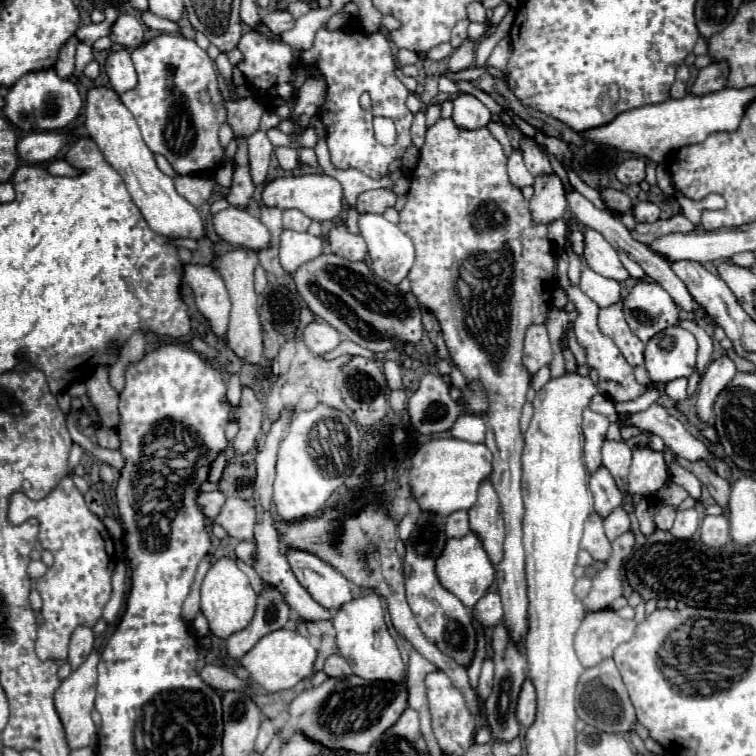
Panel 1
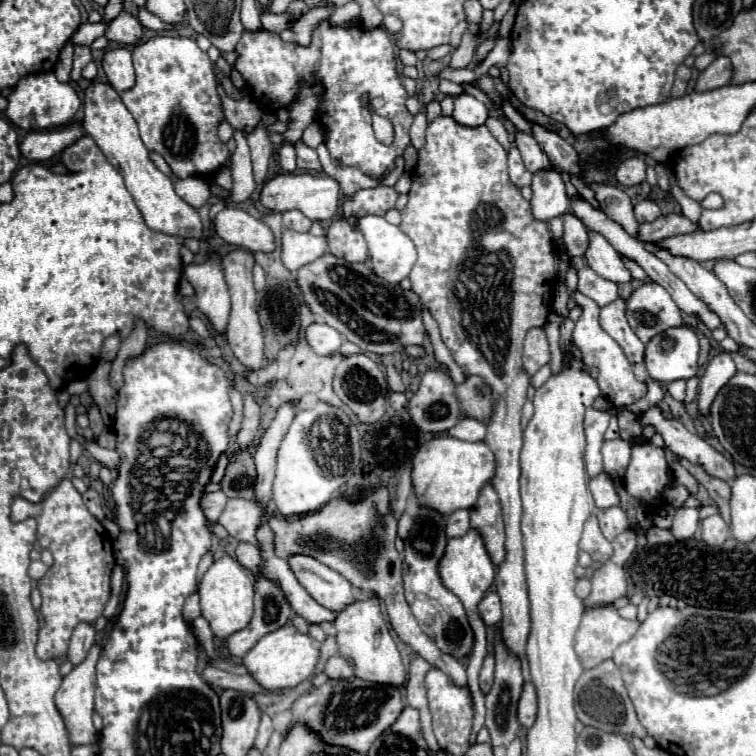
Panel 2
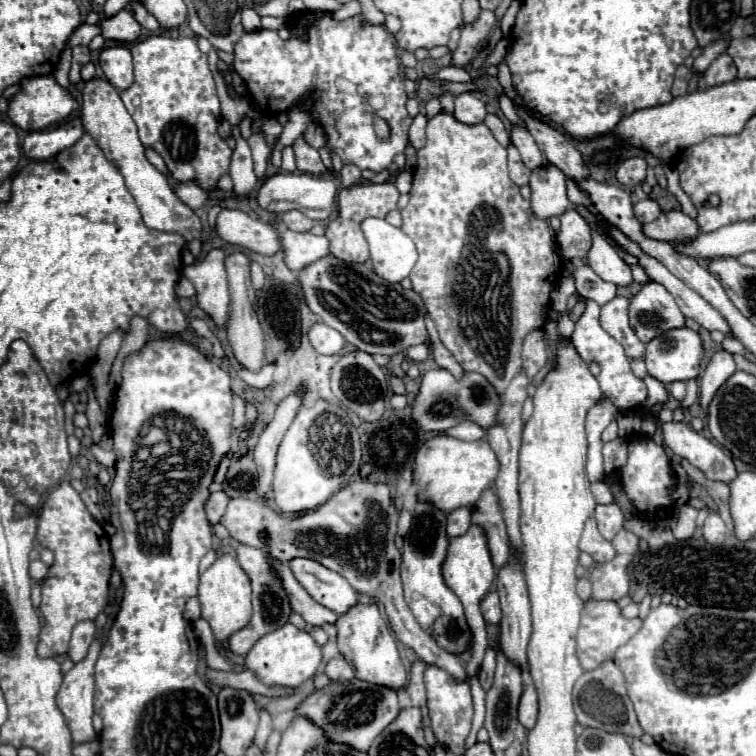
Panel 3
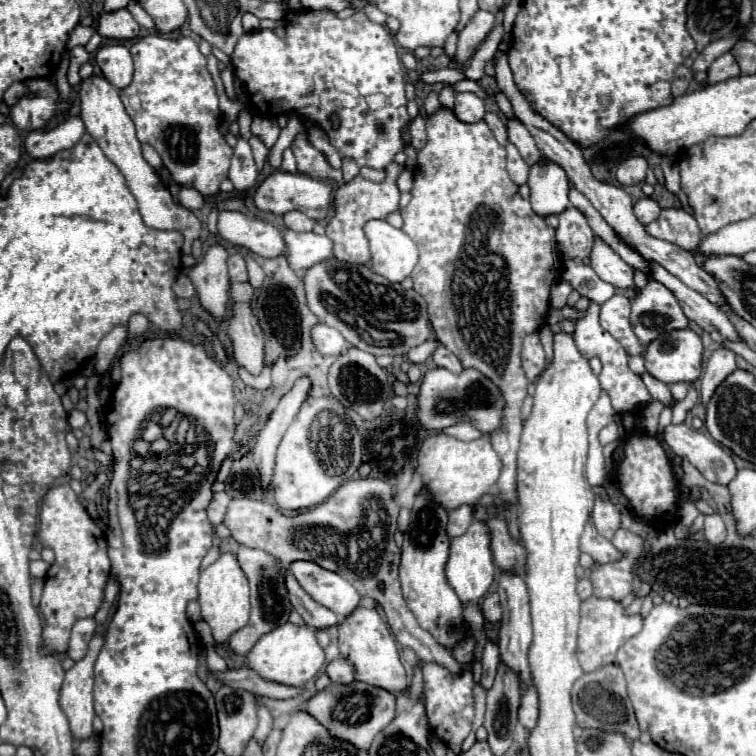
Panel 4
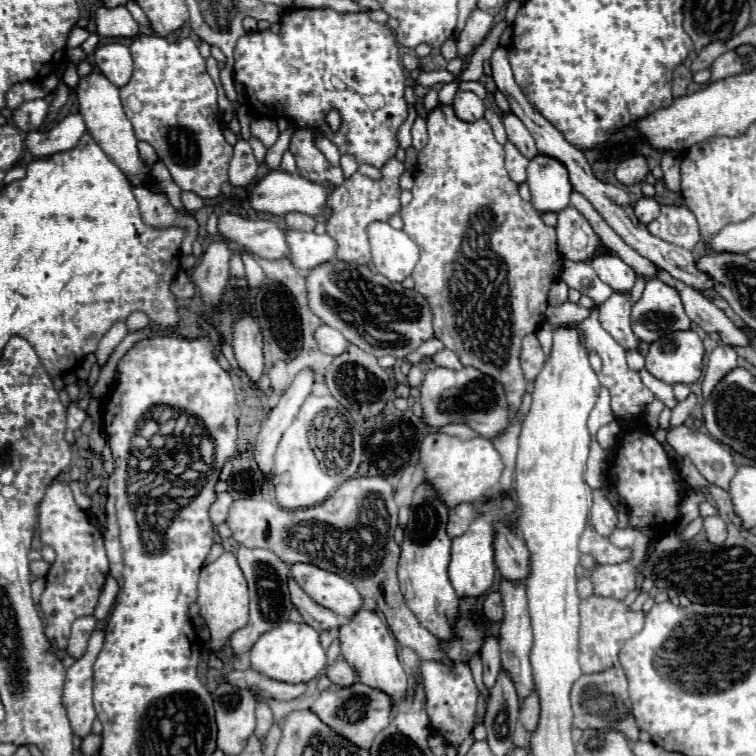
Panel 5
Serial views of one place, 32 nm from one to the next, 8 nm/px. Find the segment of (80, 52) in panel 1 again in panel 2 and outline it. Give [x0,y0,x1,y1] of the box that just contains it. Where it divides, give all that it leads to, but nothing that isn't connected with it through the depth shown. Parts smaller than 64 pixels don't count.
[70,46,90,82]

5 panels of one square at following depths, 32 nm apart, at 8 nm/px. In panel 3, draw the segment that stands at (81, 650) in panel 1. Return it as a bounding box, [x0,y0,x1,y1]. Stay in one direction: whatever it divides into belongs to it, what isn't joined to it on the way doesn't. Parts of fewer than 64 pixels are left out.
[68,620,96,662]

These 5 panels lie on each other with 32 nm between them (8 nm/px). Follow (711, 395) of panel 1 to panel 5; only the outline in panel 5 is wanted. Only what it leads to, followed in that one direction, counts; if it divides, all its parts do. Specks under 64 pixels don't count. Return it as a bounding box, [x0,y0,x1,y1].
[702,346,738,398]

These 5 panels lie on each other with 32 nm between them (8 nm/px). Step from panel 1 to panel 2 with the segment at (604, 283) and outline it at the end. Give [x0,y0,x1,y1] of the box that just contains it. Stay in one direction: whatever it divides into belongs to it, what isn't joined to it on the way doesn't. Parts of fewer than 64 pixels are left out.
[578,266,618,306]

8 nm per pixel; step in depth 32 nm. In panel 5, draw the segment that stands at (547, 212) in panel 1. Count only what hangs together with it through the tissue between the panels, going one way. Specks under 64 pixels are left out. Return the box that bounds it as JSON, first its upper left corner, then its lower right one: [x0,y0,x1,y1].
[526,154,572,212]

